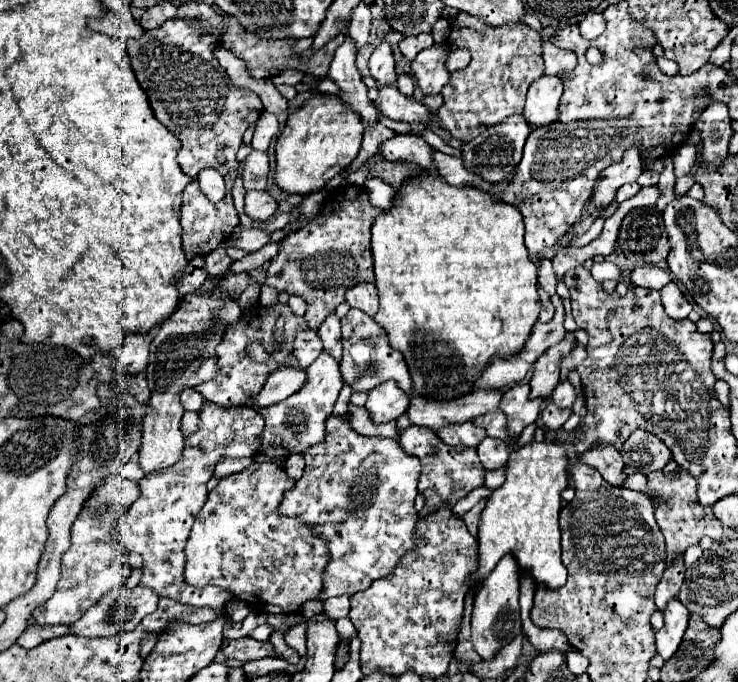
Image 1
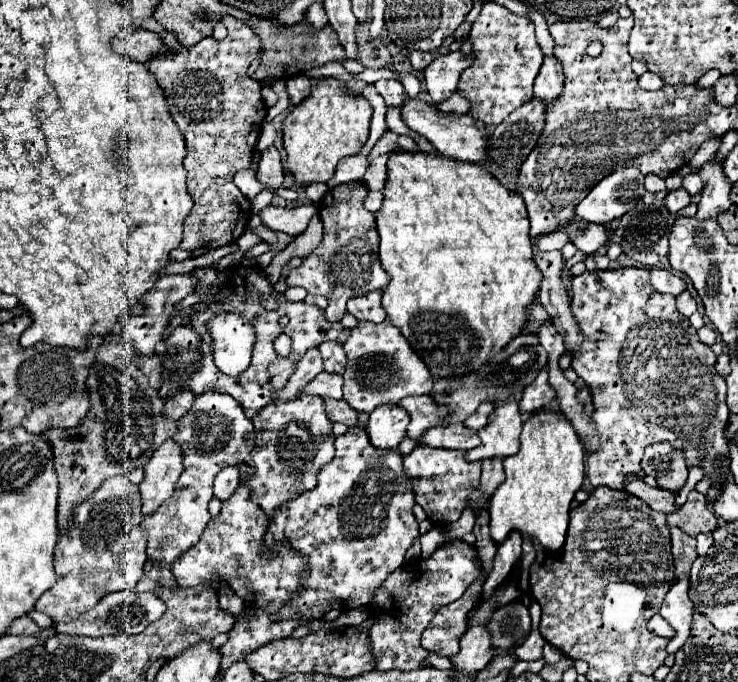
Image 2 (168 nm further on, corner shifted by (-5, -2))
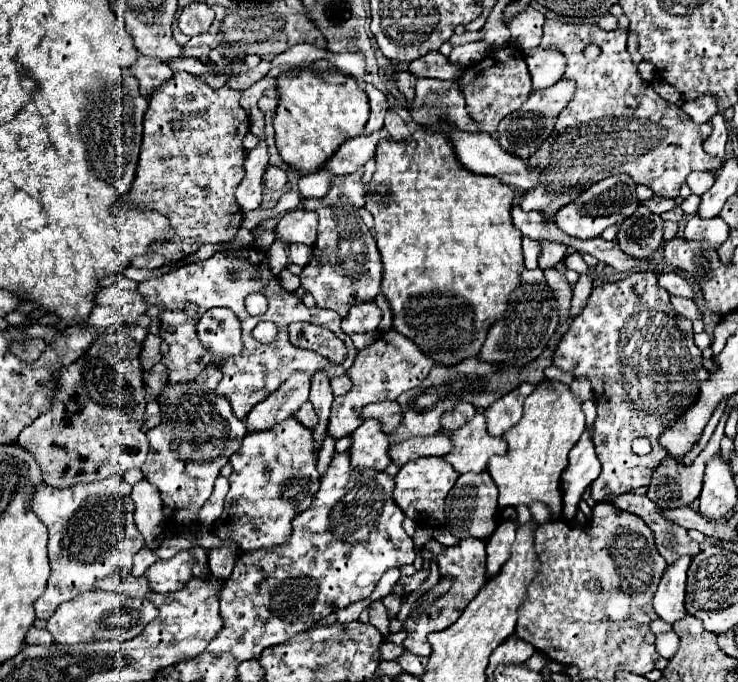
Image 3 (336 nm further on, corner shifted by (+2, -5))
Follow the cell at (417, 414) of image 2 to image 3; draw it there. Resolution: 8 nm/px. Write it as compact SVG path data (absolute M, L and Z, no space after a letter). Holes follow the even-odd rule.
M383 401L383 403L371 403L361 409L359 413L361 419L377 419L381 423L381 429L391 433L401 419L399 403L397 401Z

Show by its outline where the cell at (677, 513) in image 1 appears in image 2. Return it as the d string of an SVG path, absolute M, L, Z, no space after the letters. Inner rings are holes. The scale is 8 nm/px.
M692 490L688 494L688 502L682 508L666 516L666 524L668 528L672 526L680 528L688 536L696 536L700 532L710 534L718 528L718 520L714 512L710 510L710 506L706 504L706 498L698 490Z

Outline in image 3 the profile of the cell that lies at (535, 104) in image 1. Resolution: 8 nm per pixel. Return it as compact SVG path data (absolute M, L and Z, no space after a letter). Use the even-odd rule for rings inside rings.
M535 47L525 49L525 63L533 79L533 89L545 89L557 83L565 73L565 57L557 47Z

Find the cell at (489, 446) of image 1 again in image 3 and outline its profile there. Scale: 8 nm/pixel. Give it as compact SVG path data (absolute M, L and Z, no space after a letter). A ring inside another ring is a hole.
M487 471L459 475L455 487L451 489L451 495L447 495L445 519L447 531L457 539L487 539L497 529L497 489Z

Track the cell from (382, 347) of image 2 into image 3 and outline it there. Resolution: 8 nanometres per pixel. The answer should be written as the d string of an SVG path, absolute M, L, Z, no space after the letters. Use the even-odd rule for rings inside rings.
M393 329L383 333L373 345L359 351L353 367L347 371L347 375L353 379L353 389L343 397L335 397L327 433L333 439L341 439L341 437L353 433L355 427L359 427L359 423L363 423L359 419L359 411L365 405L377 403L377 401L395 401L401 393L419 387L419 383L427 377L427 373L431 371L433 365L435 363L431 361L431 357L427 357L411 339L403 337L401 333L397 333Z

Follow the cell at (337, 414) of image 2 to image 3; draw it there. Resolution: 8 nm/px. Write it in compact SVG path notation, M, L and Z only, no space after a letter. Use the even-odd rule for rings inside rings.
M303 403L303 407L299 407L295 413L293 413L295 419L299 419L299 423L303 423L303 427L313 427L315 425L315 411L311 407L311 403Z

